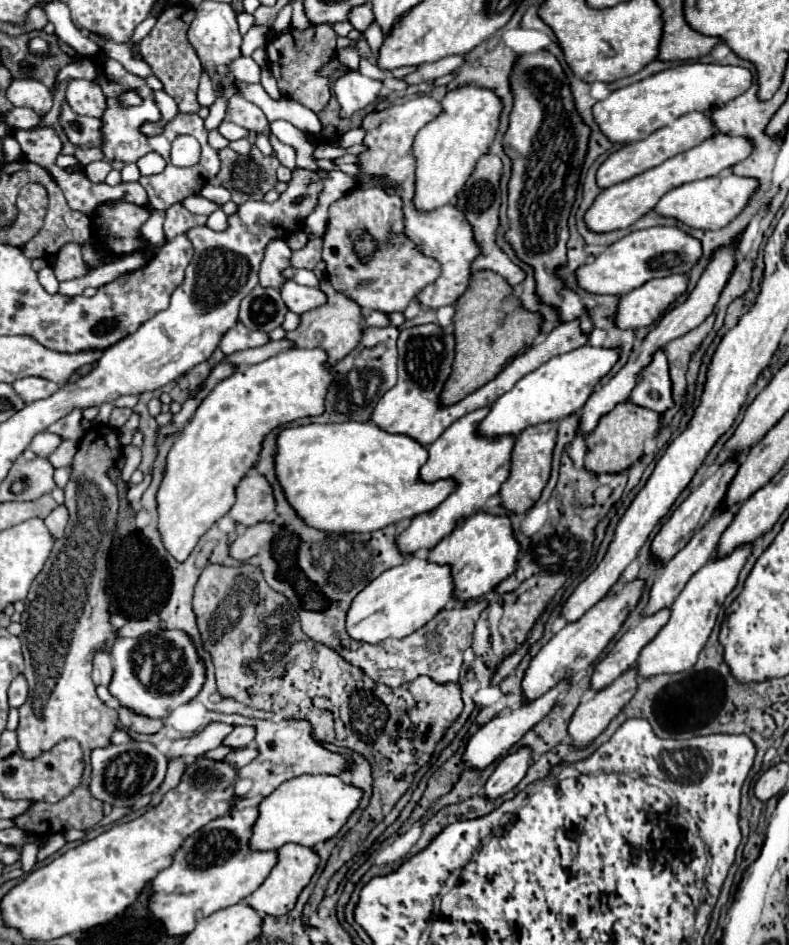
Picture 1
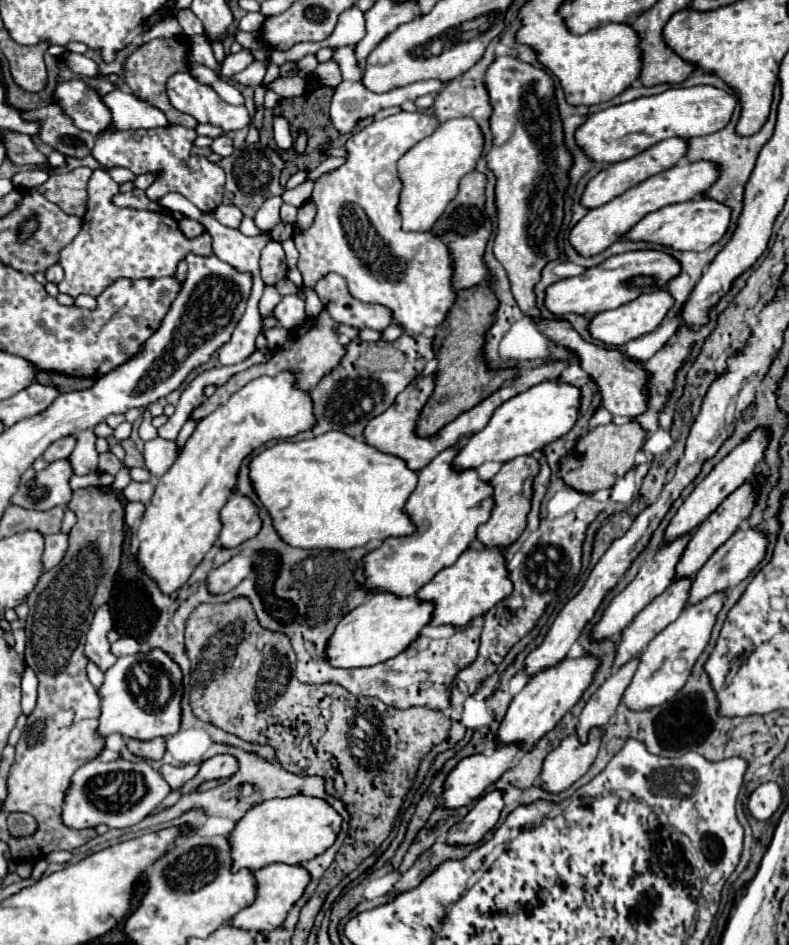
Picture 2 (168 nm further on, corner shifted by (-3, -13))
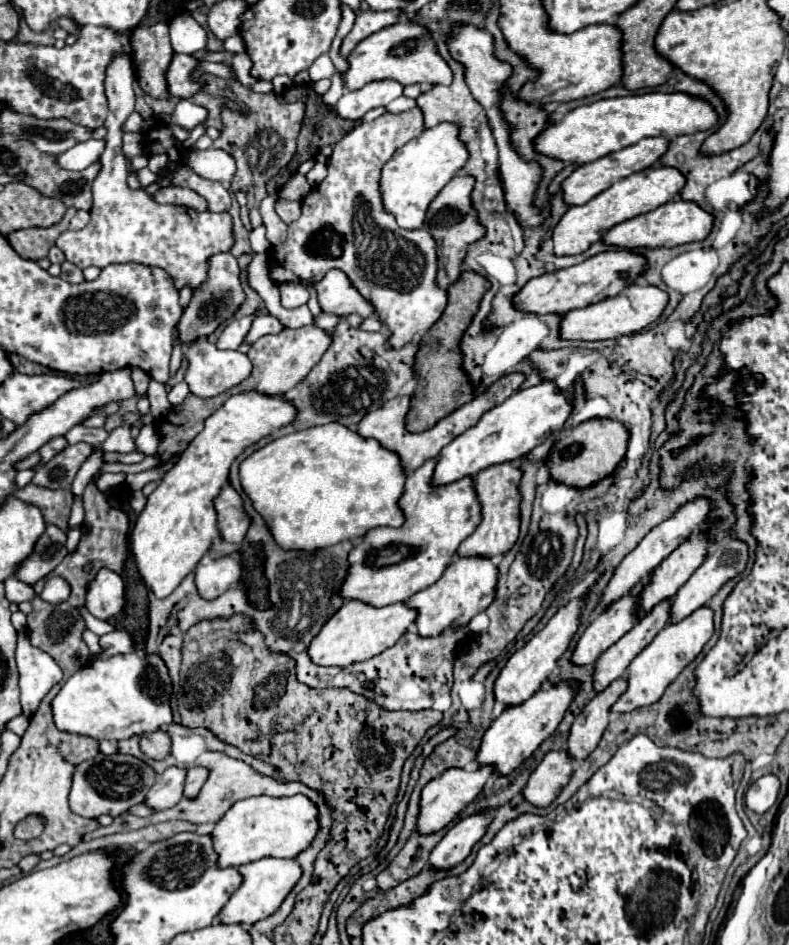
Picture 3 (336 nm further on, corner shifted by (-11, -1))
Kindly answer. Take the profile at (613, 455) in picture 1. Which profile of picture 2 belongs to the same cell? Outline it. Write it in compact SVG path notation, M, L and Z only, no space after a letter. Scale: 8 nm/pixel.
M627 422L627 424L605 424L597 426L591 432L583 434L575 448L565 456L561 462L561 478L575 490L579 492L597 492L611 488L617 478L623 478L629 470L633 470L635 464L635 454L643 448L643 442L647 438L647 432L641 428L639 422Z

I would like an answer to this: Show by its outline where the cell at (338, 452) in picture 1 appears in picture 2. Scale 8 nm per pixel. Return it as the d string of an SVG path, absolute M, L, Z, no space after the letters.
M327 432L301 442L277 442L251 460L249 474L255 492L273 518L273 526L291 546L351 550L373 540L383 542L391 536L409 536L417 530L405 514L405 502L417 486L417 472L409 470L405 460L379 452L365 440L341 432Z

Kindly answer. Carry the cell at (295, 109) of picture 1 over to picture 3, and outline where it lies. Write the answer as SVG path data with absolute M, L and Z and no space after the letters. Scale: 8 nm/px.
M179 14L169 22L171 46L179 54L193 54L207 44L205 30L191 18L191 14Z

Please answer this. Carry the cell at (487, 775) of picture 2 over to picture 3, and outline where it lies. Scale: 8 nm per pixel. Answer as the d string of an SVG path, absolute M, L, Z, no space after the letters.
M479 766L477 770L473 772L467 772L467 770L459 770L459 768L451 768L447 772L443 772L441 776L433 778L433 782L429 782L423 792L421 792L421 800L419 800L419 818L417 818L417 826L415 826L415 832L421 834L421 836L427 836L427 834L433 834L433 832L439 832L443 830L449 822L453 822L457 818L457 814L469 804L473 802L485 782L489 780L493 768L491 766Z

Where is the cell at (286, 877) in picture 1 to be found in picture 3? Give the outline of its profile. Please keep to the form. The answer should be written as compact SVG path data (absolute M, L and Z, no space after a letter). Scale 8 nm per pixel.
M263 858L251 864L243 864L237 868L239 874L243 876L241 886L231 894L229 902L221 908L221 914L217 916L221 924L245 924L251 926L267 916L271 916L285 896L291 892L291 888L297 884L301 878L301 866L297 860L287 860L287 858Z

